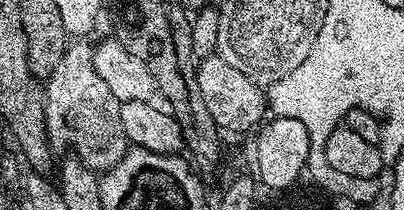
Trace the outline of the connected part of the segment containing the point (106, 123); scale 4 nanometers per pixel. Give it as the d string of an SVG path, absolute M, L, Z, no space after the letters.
M90 42L70 44L55 66L57 71L49 88L50 135L57 144L76 146L99 170L109 169L127 145L121 131L119 103L111 95L107 83L99 79L99 71L95 71L93 45Z

